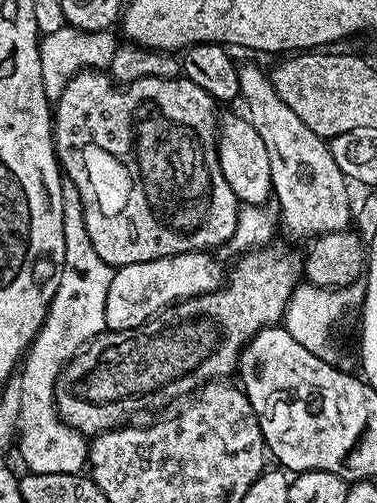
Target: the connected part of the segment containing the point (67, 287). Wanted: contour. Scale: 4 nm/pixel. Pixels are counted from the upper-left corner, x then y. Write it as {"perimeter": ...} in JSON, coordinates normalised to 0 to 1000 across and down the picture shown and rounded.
{"perimeter":[[[167,356],[162,366],[162,421],[170,425],[170,525],[164,527],[159,565],[149,588],[141,590],[130,620],[122,622],[119,644],[101,656],[98,668],[80,682],[80,694],[61,710],[50,748],[58,759],[58,789],[48,835],[42,895],[50,895],[72,936],[90,942],[117,940],[215,940],[236,913],[236,881],[225,865],[191,853],[151,825],[151,801],[143,779],[151,773],[156,748],[167,732],[218,696],[231,682],[281,656],[276,606],[286,588],[289,567],[305,535],[279,525],[255,503],[244,477],[233,469],[231,447],[223,445],[223,417],[212,400],[212,382],[186,358]]]}

